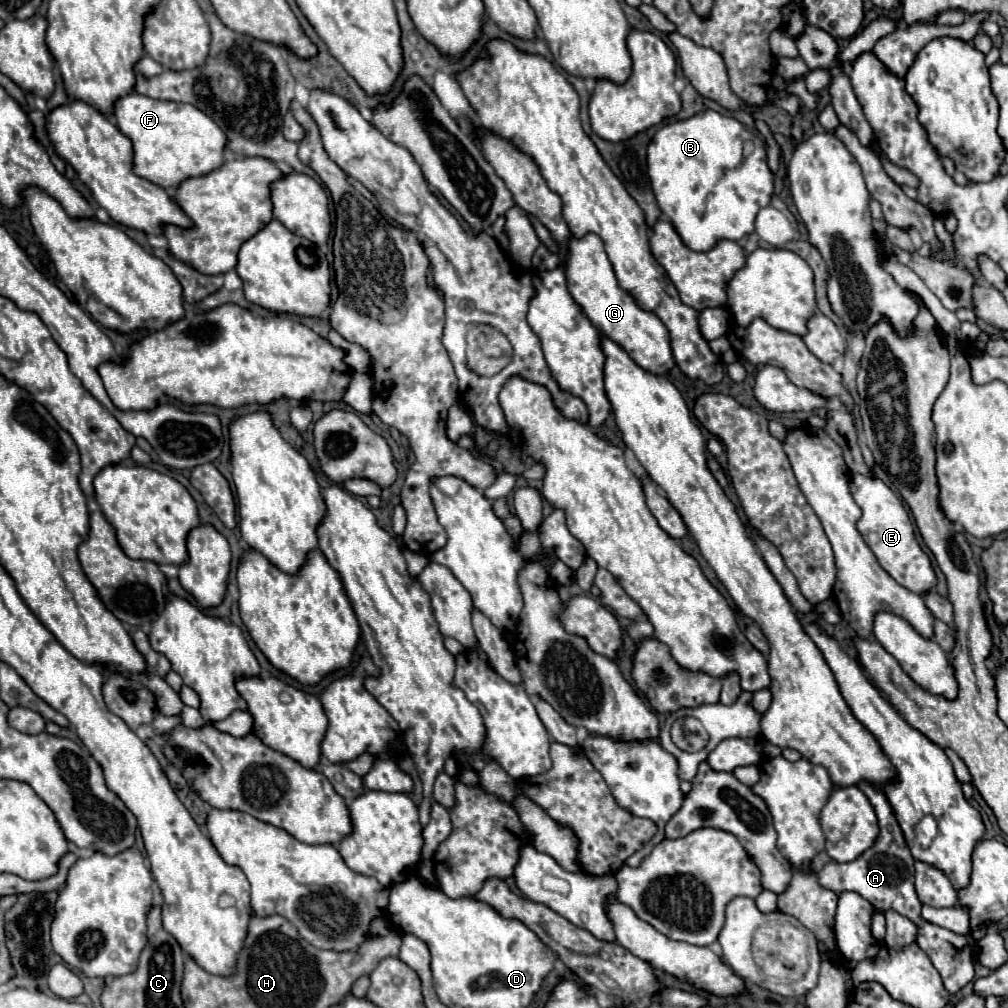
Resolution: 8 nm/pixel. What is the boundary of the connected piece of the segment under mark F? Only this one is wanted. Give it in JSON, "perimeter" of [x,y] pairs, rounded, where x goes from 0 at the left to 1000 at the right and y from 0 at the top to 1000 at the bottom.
{"perimeter":[[[128,93],[114,101],[118,129],[130,137],[134,149],[134,173],[172,190],[182,179],[203,175],[221,163],[223,131],[191,103],[160,101],[140,93]]]}

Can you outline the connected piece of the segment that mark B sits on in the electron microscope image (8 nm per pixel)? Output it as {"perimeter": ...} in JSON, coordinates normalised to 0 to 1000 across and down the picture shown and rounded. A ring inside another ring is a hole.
{"perimeter":[[[707,109],[695,111],[684,119],[658,125],[642,147],[644,177],[654,206],[668,220],[676,238],[689,250],[703,250],[713,238],[735,238],[747,230],[751,208],[761,204],[767,194],[767,173],[761,165],[757,139],[743,131],[733,119],[715,115]],[[747,139],[747,151],[737,153],[737,141]]]}

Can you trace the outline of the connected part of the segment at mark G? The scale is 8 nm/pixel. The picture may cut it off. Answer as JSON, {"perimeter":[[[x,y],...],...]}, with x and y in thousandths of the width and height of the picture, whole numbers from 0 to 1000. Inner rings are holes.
{"perimeter":[[[582,232],[580,236],[574,236],[574,238],[572,236],[564,238],[561,274],[563,274],[563,286],[568,298],[578,306],[578,310],[584,313],[588,323],[600,335],[614,341],[628,355],[628,359],[634,361],[638,367],[646,371],[654,371],[654,373],[664,371],[664,367],[670,363],[664,327],[648,310],[636,308],[630,302],[630,298],[620,288],[614,286],[608,264],[592,232]]]}

